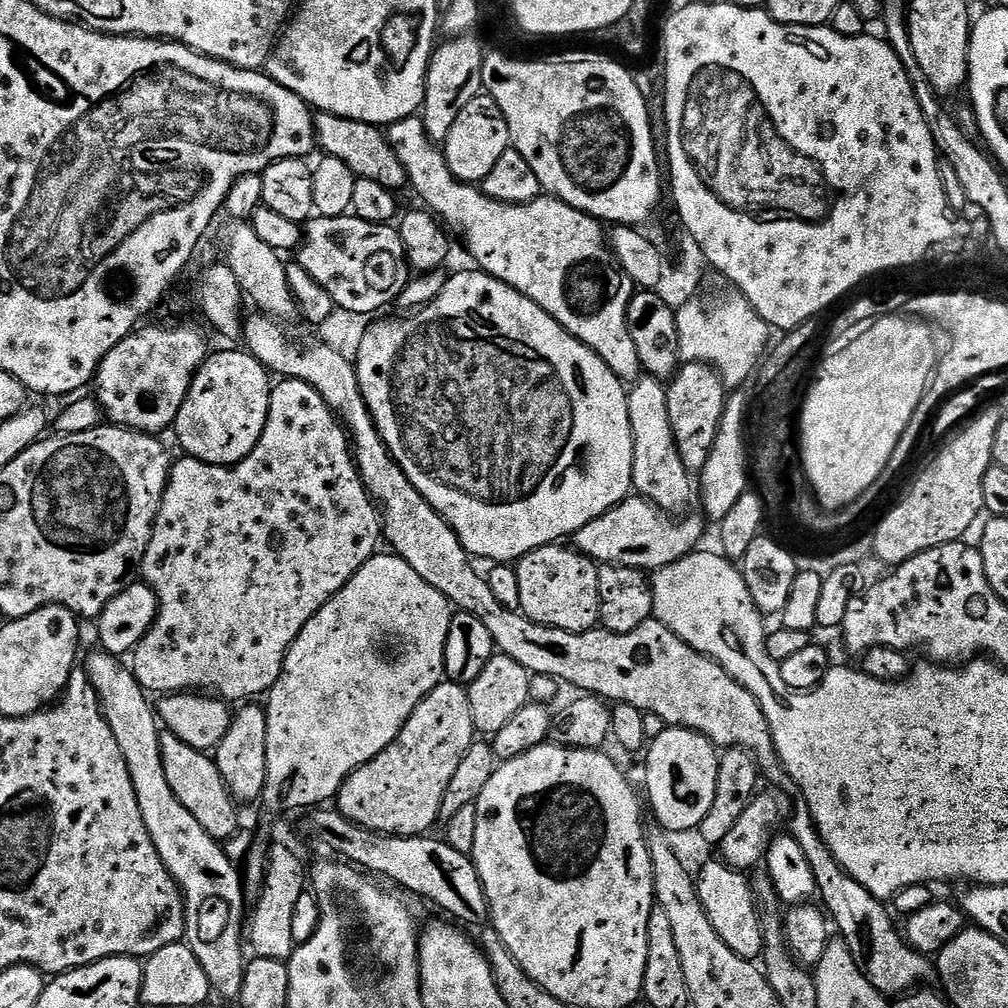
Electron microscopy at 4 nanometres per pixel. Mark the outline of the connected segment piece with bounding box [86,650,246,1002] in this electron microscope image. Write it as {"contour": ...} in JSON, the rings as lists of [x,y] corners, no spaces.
{"contour":[[[103,650],[95,651],[88,656],[86,671],[100,698],[106,722],[110,730],[114,730],[118,750],[122,750],[126,758],[130,782],[134,782],[138,798],[138,810],[142,810],[142,822],[146,822],[146,830],[166,870],[170,870],[184,893],[186,943],[194,950],[198,962],[202,962],[202,970],[206,970],[206,978],[213,989],[232,1002],[239,1001],[246,967],[246,955],[240,949],[242,925],[246,920],[241,873],[220,849],[223,848],[221,841],[206,834],[206,830],[198,826],[198,818],[194,818],[194,814],[190,814],[190,810],[174,798],[174,790],[170,790],[170,782],[166,782],[166,770],[162,766],[162,728],[153,705],[152,708],[148,705],[149,697],[132,675],[131,667],[122,662],[121,657]]]}

